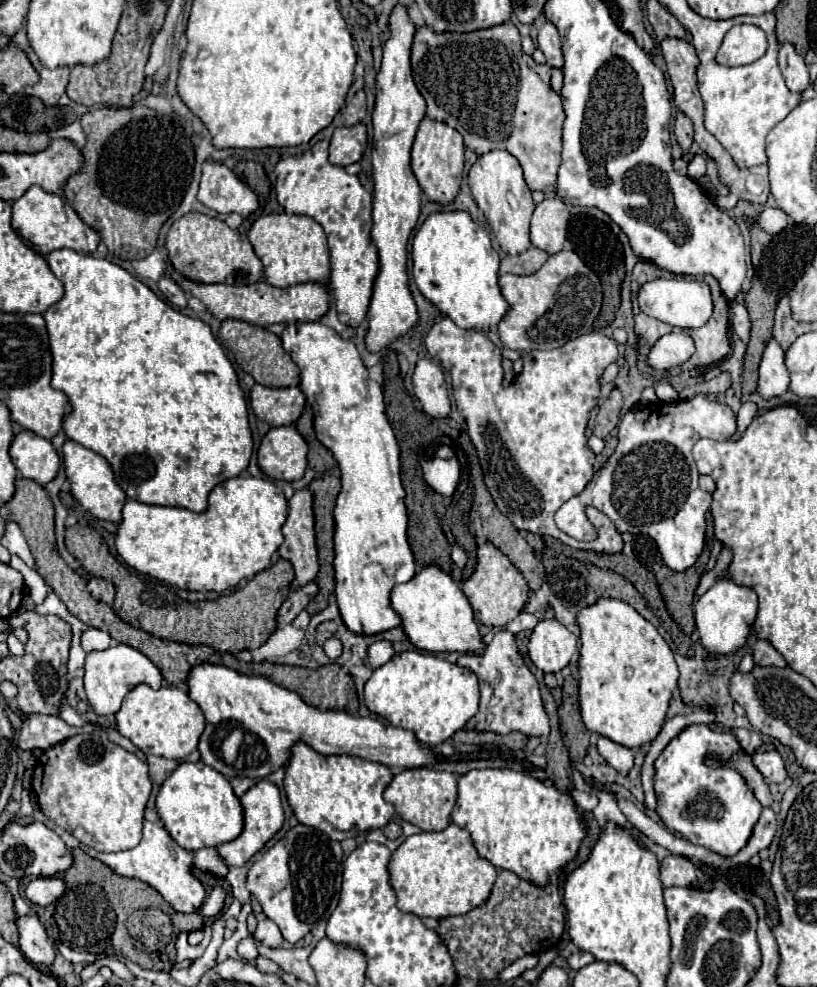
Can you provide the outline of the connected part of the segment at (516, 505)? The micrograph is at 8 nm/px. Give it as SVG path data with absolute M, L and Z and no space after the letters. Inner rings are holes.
M440 316L432 326L430 334L426 336L426 348L434 360L438 360L450 374L454 386L454 400L460 414L466 418L468 434L478 450L478 458L484 472L484 482L498 506L498 510L512 520L518 530L528 530L540 536L552 536L562 540L564 544L576 550L594 550L600 554L620 554L624 548L624 540L612 520L602 514L600 510L588 506L586 514L590 522L598 528L600 536L594 542L578 542L558 530L554 524L556 510L568 502L570 498L578 496L586 484L594 476L594 452L588 448L586 438L586 424L590 420L592 408L598 404L600 396L600 378L608 364L616 362L618 350L616 342L610 342L608 336L600 332L588 332L556 350L536 350L524 354L524 370L516 378L514 384L508 388L502 386L502 354L500 348L494 346L482 332L472 332L458 328L446 316Z

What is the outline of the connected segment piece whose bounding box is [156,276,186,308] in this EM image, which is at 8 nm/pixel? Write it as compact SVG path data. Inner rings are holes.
M162 276L156 284L158 284L158 290L160 290L174 306L180 306L180 308L186 306L186 304L184 304L184 292L182 292L182 288L180 288L172 278ZM180 294L182 294L182 296L180 296Z

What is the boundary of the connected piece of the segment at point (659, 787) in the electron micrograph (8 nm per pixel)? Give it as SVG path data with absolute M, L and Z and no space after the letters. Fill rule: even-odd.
M692 724L672 738L654 762L656 812L664 826L724 858L736 856L748 844L762 812L762 804L742 780L742 774L730 766L740 752L742 746L734 732L716 732L706 724ZM706 758L718 758L724 764L708 766Z

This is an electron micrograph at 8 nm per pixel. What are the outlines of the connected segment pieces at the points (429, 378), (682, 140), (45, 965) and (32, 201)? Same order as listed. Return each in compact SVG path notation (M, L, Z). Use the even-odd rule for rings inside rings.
M422 360L414 370L414 392L422 410L436 420L450 416L450 398L442 368L434 360Z
M678 112L678 114L676 114L674 134L676 134L678 144L680 144L684 150L688 150L690 144L692 144L692 120L690 120L684 112Z
M36 916L18 918L20 930L20 950L22 954L42 970L48 970L54 964L56 950L54 944L48 940L44 926Z
M32 186L22 198L12 204L12 228L16 228L16 232L32 246L32 250L42 256L48 256L50 252L60 248L94 254L100 244L100 234L80 220L80 216L66 202L66 198L54 192L46 192L40 186Z

